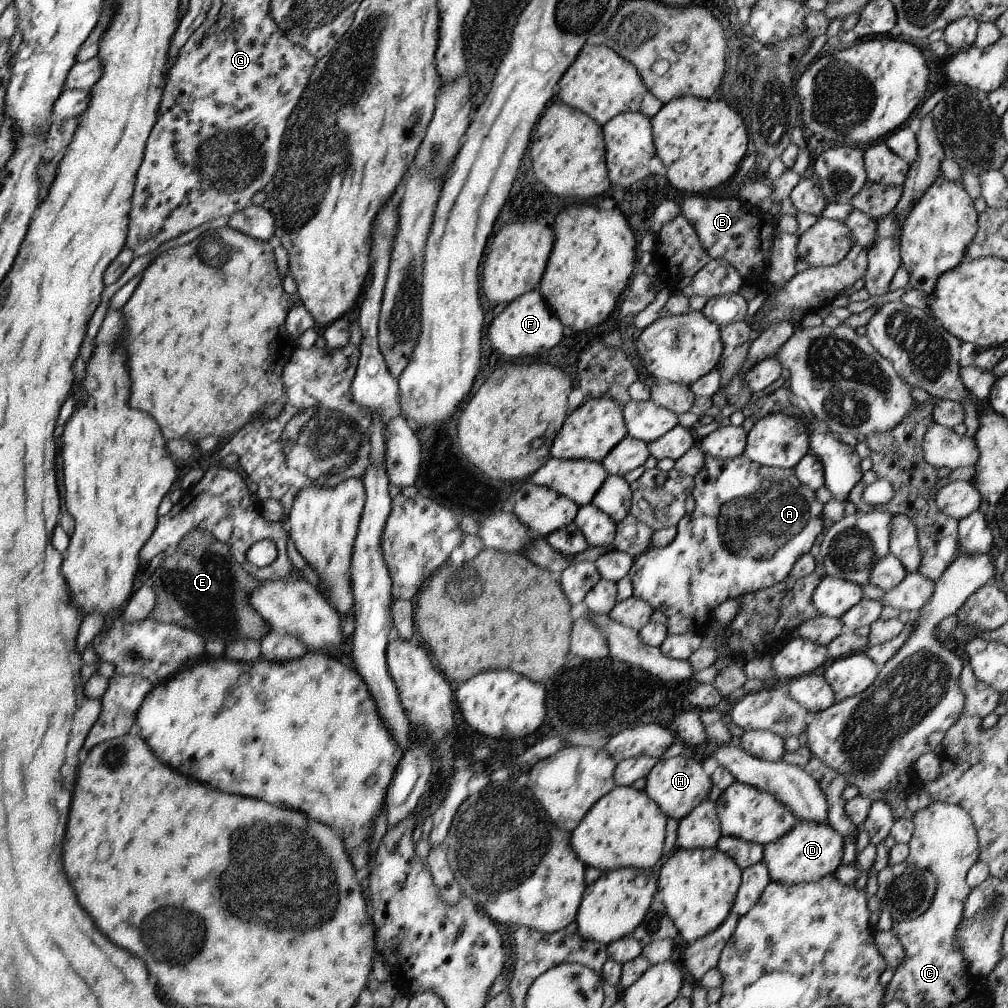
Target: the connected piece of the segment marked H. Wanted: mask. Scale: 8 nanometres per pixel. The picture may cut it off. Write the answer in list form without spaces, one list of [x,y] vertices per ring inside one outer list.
[[[675,756],[659,759],[648,773],[644,791],[667,817],[680,821],[708,798],[712,787],[711,777],[706,775],[701,762],[693,757]]]

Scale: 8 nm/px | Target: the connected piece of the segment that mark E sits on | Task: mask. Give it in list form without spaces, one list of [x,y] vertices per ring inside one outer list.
[[[207,531],[188,532],[176,546],[176,552],[167,555],[162,564],[154,570],[154,574],[148,575],[147,584],[154,588],[154,594],[156,594],[156,606],[152,608],[148,618],[190,628],[198,633],[205,642],[216,640],[224,642],[225,645],[244,640],[244,638],[260,641],[271,630],[269,624],[252,608],[250,601],[250,596],[259,588],[262,581],[236,562],[231,553],[231,547],[220,542]]]

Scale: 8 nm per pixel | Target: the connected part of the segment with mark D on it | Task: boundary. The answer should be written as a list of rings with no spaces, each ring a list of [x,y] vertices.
[[[805,820],[797,823],[776,839],[776,842],[764,845],[763,863],[768,869],[770,878],[774,882],[791,884],[818,882],[821,878],[834,875],[834,878],[844,884],[852,886],[858,880],[859,868],[857,865],[842,865],[844,852],[843,836],[840,836],[829,824],[816,824]]]

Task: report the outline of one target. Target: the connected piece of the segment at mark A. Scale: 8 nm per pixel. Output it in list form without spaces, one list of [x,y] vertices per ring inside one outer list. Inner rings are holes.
[[[704,453],[704,466],[702,466],[700,472],[696,474],[695,488],[692,490],[692,496],[695,500],[695,509],[682,518],[677,524],[677,535],[671,543],[668,543],[663,548],[657,548],[650,546],[640,556],[637,556],[634,560],[632,568],[630,568],[630,578],[633,586],[633,595],[636,598],[641,598],[644,602],[648,602],[652,606],[653,610],[660,610],[666,614],[668,622],[667,627],[668,635],[670,634],[686,634],[694,633],[698,636],[702,636],[704,639],[709,639],[708,630],[712,626],[712,622],[715,620],[714,610],[716,606],[720,606],[725,600],[732,598],[739,598],[744,594],[758,592],[765,588],[770,588],[779,582],[782,582],[786,577],[791,574],[791,568],[793,564],[806,553],[810,552],[810,548],[814,544],[818,534],[824,532],[826,528],[823,523],[823,504],[816,498],[816,493],[810,490],[806,484],[802,484],[795,474],[794,469],[784,470],[781,468],[772,468],[768,466],[758,465],[757,462],[751,461],[748,457],[742,453],[736,458],[714,458],[710,454]]]

